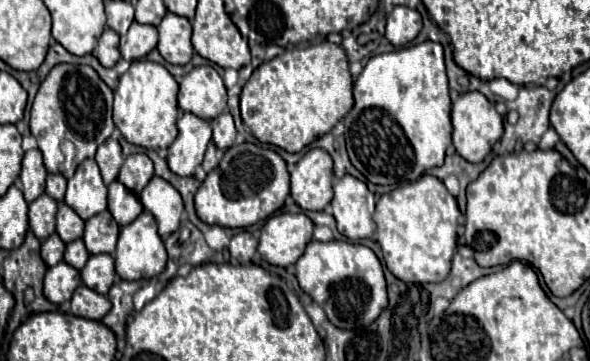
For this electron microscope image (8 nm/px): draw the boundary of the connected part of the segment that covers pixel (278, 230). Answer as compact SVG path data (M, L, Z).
M275 214L261 228L259 254L273 266L295 264L313 238L315 224L305 214Z

